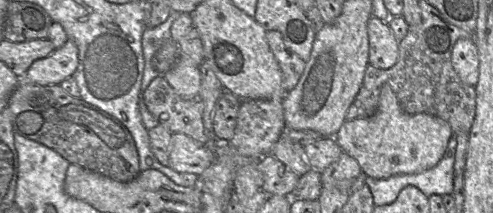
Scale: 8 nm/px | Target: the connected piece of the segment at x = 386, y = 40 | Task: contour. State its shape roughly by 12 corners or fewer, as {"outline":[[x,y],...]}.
{"outline":[[367,22],[369,64],[389,69],[399,41],[387,22]]}

